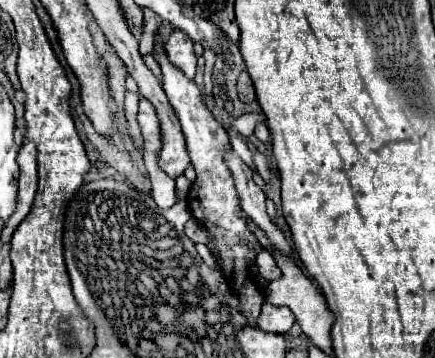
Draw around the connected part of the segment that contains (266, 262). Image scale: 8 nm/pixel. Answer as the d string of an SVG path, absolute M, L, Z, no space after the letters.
M266 249L258 251L256 265L258 265L258 271L260 271L260 275L262 275L266 281L274 281L274 279L278 279L278 275L280 275L280 269L278 269L278 265L276 265L274 257L272 257L272 255L270 255Z

